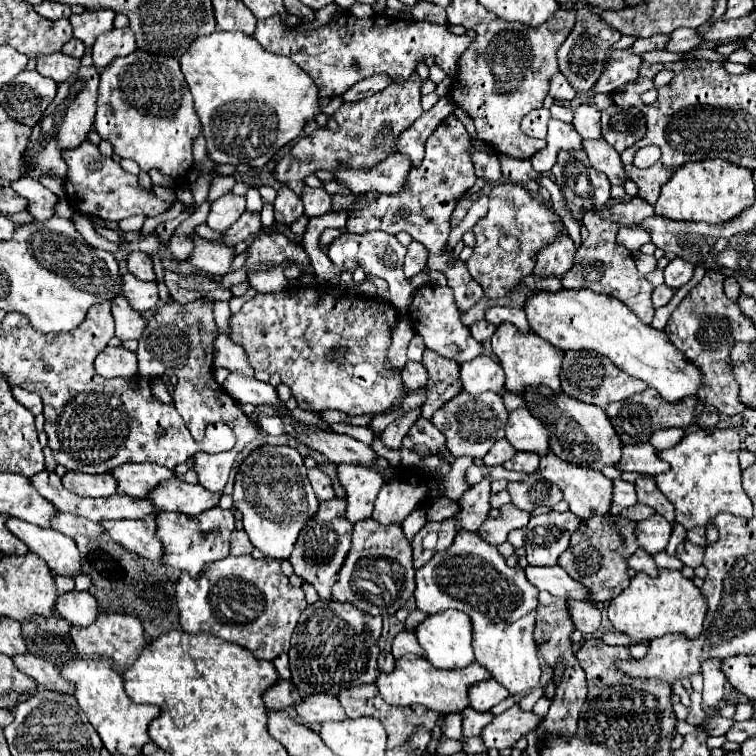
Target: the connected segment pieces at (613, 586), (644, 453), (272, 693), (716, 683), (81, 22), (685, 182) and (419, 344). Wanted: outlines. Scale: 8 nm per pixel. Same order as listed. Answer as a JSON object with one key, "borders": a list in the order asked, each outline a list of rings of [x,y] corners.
{"borders":[[[[620,515],[590,517],[584,527],[580,525],[580,529],[572,533],[568,549],[558,557],[558,565],[570,577],[580,581],[588,589],[588,593],[592,593],[594,603],[604,603],[612,597],[618,597],[618,593],[630,585],[626,555],[632,555],[638,549],[634,527],[636,523],[622,519]]],[[[640,443],[640,445],[622,447],[622,459],[616,463],[616,469],[656,477],[656,475],[668,471],[670,465],[658,457],[656,449],[650,443]]],[[[280,677],[276,681],[276,685],[266,689],[262,695],[262,701],[268,709],[288,709],[288,705],[294,705],[300,699],[302,697],[300,697],[298,689],[290,681],[284,681]]],[[[712,659],[712,661],[704,661],[702,665],[702,675],[704,675],[704,689],[702,689],[702,697],[704,697],[704,705],[718,705],[724,699],[724,685],[726,685],[726,677],[720,671],[722,661],[720,659]]],[[[86,9],[84,13],[70,17],[74,37],[84,41],[86,47],[92,47],[100,33],[112,29],[112,21],[114,21],[114,11],[110,9],[98,9],[96,13]]],[[[698,161],[692,165],[682,165],[666,181],[656,201],[656,213],[674,221],[704,221],[718,225],[752,207],[752,201],[754,181],[750,169],[732,165],[730,161]]],[[[416,335],[416,337],[410,341],[410,347],[408,347],[408,359],[410,359],[410,361],[422,361],[424,349],[426,349],[426,345],[424,345],[422,337]]]]}

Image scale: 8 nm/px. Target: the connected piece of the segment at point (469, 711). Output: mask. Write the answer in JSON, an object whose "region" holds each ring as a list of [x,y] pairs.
{"region":[[[472,707],[462,709],[462,735],[464,737],[478,737],[482,733],[482,729],[488,725],[488,721],[492,721],[492,713],[480,713],[474,711]]]}

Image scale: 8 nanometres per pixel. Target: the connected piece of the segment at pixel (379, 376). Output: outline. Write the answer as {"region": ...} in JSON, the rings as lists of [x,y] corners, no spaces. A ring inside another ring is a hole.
{"region":[[[318,285],[318,287],[302,287],[302,289],[296,289],[296,287],[286,287],[282,291],[274,291],[274,293],[260,293],[256,295],[254,299],[246,301],[242,305],[242,309],[230,317],[230,339],[236,343],[236,345],[242,345],[242,349],[248,353],[248,359],[250,359],[250,365],[254,371],[268,371],[268,373],[278,373],[282,377],[282,383],[286,383],[290,389],[292,389],[292,395],[294,399],[298,401],[298,407],[300,409],[316,409],[316,411],[326,411],[326,409],[338,409],[338,411],[344,411],[348,415],[364,415],[364,413],[382,413],[384,409],[388,409],[396,397],[404,391],[404,385],[402,385],[402,379],[400,375],[388,365],[386,361],[386,351],[388,351],[388,345],[390,345],[390,339],[392,339],[392,329],[396,325],[396,309],[392,305],[386,305],[386,303],[378,303],[374,299],[368,299],[368,297],[358,297],[358,295],[346,295],[342,299],[336,299],[334,295],[326,293],[324,291],[324,285]]]}

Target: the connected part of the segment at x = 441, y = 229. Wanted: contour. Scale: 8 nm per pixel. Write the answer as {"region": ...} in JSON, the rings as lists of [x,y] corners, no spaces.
{"region":[[[446,117],[438,129],[428,137],[426,141],[426,155],[420,167],[410,167],[408,181],[404,189],[392,195],[378,195],[378,199],[362,209],[352,209],[348,215],[346,231],[348,233],[368,233],[368,231],[386,231],[386,233],[410,233],[416,241],[420,241],[430,257],[428,257],[428,269],[442,271],[448,279],[450,289],[454,291],[454,301],[460,313],[470,311],[480,299],[482,289],[472,279],[472,275],[466,269],[464,261],[452,261],[452,253],[444,253],[448,235],[450,235],[450,215],[460,201],[460,197],[474,185],[476,173],[472,165],[472,139],[466,131],[466,127],[454,117]]]}

